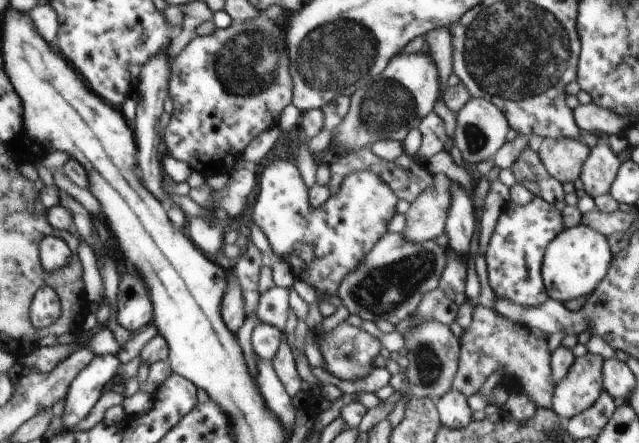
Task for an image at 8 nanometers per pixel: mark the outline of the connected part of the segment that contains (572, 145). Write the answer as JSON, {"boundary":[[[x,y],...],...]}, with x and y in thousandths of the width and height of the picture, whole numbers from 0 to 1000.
{"boundary":[[[854,312],[842,334],[842,352],[854,384],[879,415],[901,411],[925,345],[925,332],[909,312]]]}

